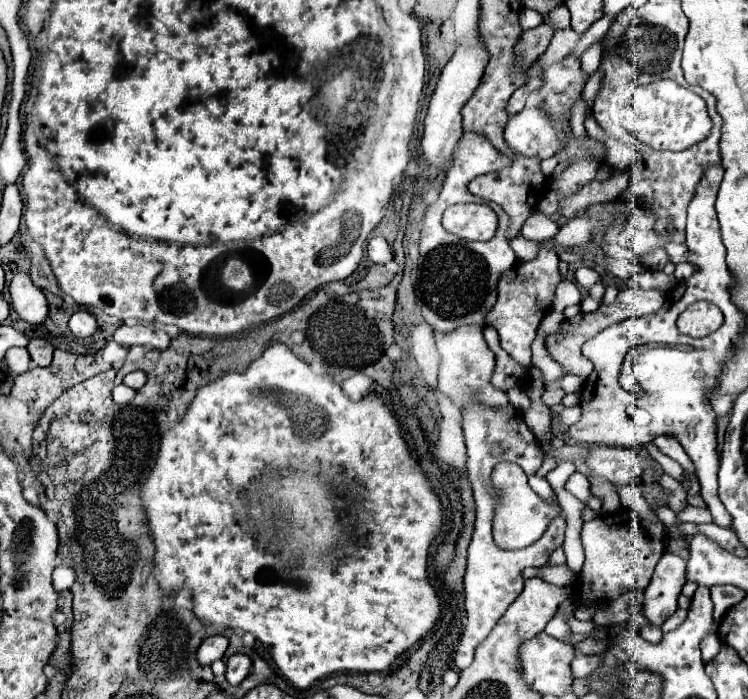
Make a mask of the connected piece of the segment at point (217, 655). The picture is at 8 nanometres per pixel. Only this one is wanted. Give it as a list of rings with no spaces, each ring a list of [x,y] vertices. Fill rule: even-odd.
[[[210,636],[200,644],[200,648],[196,652],[196,660],[200,666],[210,666],[212,662],[224,658],[226,648],[228,648],[226,636]]]

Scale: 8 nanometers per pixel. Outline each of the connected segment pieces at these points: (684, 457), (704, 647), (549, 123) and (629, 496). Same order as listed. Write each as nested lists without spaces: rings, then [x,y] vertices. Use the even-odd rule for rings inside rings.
[[[658,436],[658,438],[654,440],[654,446],[656,446],[662,454],[670,456],[672,460],[676,460],[676,462],[688,472],[690,482],[692,482],[692,488],[690,488],[690,494],[688,494],[688,496],[698,496],[698,494],[700,494],[700,484],[698,484],[698,478],[696,478],[696,472],[694,472],[694,464],[692,464],[692,460],[688,458],[688,454],[684,452],[684,448],[680,446],[680,442],[678,442],[676,438],[672,438],[672,436]]]
[[[708,636],[708,638],[700,644],[700,650],[702,650],[704,662],[712,660],[712,656],[716,656],[716,650],[720,650],[720,638],[718,638],[718,636]]]
[[[528,106],[510,116],[504,138],[516,152],[524,156],[540,156],[540,160],[554,156],[562,148],[554,120],[542,106]]]
[[[638,478],[638,480],[634,480],[629,485],[616,487],[622,507],[636,511],[641,519],[656,522],[656,518],[651,513],[650,507],[642,496],[642,487],[640,484],[641,478]]]

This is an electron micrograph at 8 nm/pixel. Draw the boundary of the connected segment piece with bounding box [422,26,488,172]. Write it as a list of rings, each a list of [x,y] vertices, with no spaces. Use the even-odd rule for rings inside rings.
[[[476,26],[470,32],[470,36],[456,48],[452,60],[442,70],[438,86],[430,98],[428,114],[424,120],[424,136],[422,136],[422,154],[426,156],[430,172],[440,172],[446,166],[448,156],[452,154],[456,142],[460,140],[460,136],[464,132],[460,110],[464,108],[464,104],[472,98],[474,90],[478,88],[486,64],[488,64],[488,50],[484,48],[482,40],[480,40],[478,26]]]

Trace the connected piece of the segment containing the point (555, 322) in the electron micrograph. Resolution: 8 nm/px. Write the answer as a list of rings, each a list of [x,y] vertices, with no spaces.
[[[558,312],[546,314],[546,336],[556,332],[556,328],[560,328],[562,322],[564,322],[564,314],[558,314]]]

